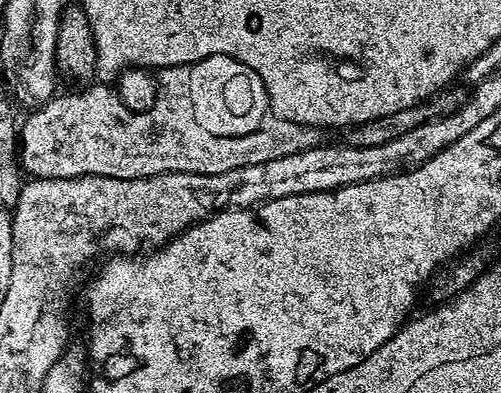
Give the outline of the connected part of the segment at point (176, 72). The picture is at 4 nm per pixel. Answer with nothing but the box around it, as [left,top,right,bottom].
[20,53,274,179]

